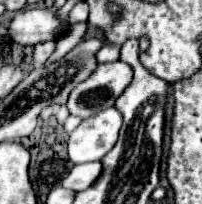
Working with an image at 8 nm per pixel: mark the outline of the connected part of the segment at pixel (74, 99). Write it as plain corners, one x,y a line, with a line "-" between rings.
120,60
98,64
98,68
70,92
66,108
72,116
86,120
92,114
112,108
130,80
132,68
128,64

